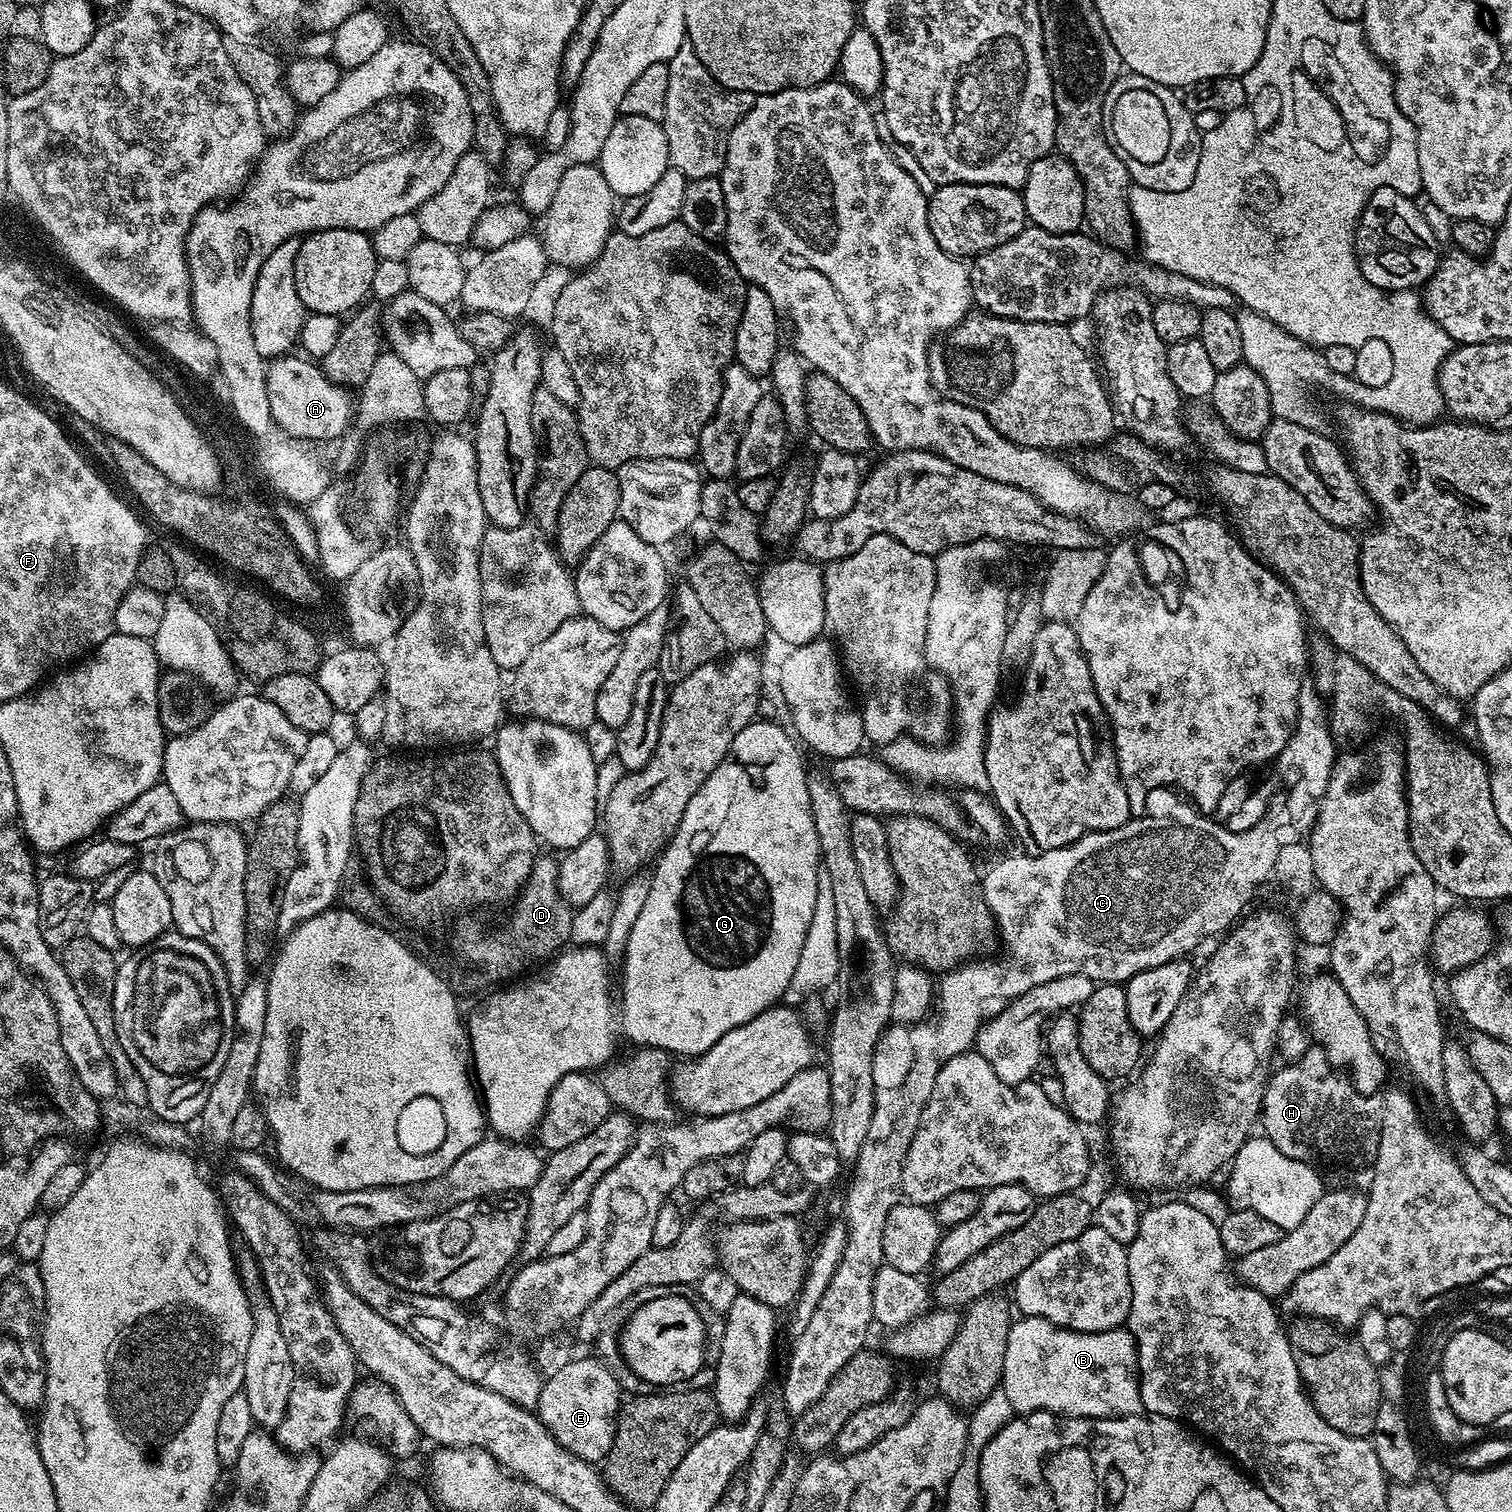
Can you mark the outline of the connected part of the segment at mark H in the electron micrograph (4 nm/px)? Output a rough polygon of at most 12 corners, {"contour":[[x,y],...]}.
{"contour":[[1324,1049],[1269,1075],[1263,1135],[1303,1164],[1364,1164],[1380,1104]]}

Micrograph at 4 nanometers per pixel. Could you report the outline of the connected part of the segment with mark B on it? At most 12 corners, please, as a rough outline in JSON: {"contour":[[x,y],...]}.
{"contour":[[1021,1315],[1000,1384],[1016,1414],[1144,1412],[1136,1339]]}

